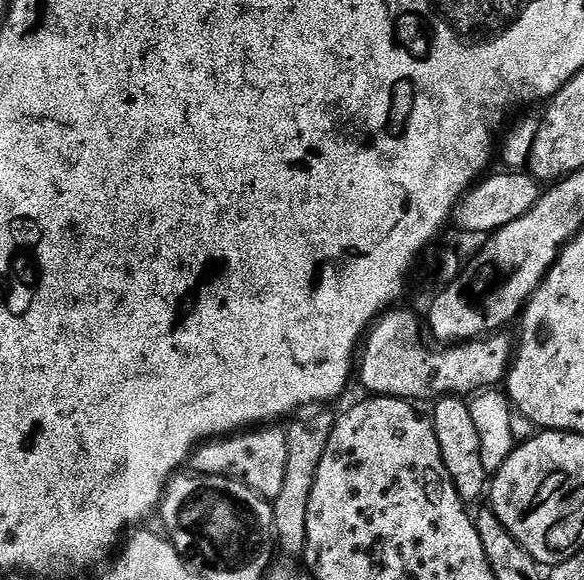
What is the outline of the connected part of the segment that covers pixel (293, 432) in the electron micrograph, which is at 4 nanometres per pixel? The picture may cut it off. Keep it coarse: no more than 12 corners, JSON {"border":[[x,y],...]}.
{"border":[[299,408],[272,502],[277,551],[301,557],[308,501],[335,413]]}

